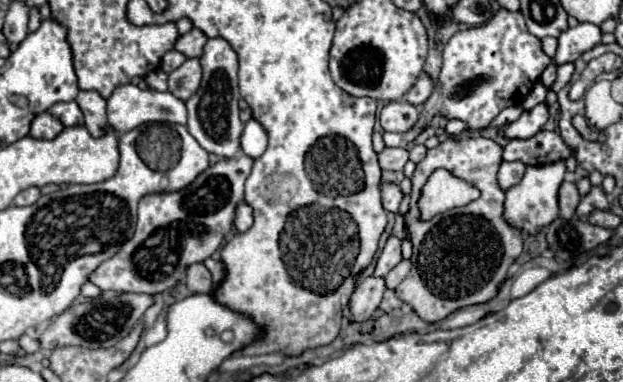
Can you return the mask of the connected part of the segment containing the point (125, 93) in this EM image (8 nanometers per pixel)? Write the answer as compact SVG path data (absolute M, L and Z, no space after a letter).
M122 84L112 92L112 96L106 102L108 102L108 124L112 124L118 132L128 132L146 122L186 124L186 104L170 92L142 90L134 84Z

